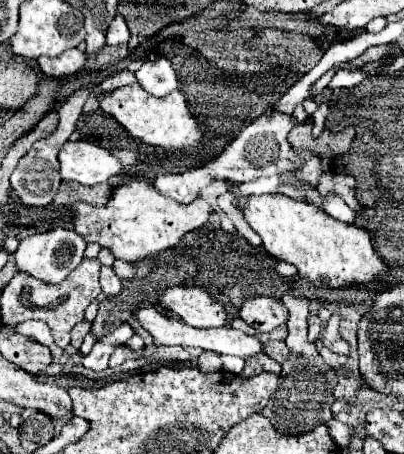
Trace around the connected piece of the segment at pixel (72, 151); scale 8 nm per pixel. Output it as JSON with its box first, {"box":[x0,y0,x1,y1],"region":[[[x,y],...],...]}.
{"box":[60,141,124,185],"region":[[[68,141],[60,149],[60,175],[64,181],[98,185],[122,175],[124,165],[108,149],[88,141]]]}

